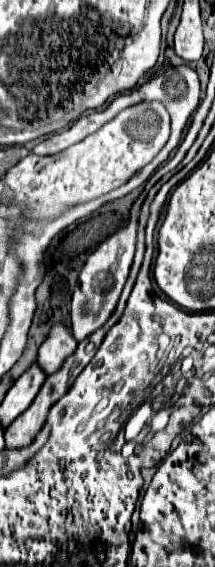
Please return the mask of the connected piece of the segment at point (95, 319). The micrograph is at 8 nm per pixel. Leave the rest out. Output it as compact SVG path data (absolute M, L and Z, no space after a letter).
M128 220L126 226L122 226L118 232L108 236L102 244L98 244L98 248L84 262L78 274L78 282L72 294L72 308L70 308L72 334L78 338L78 342L80 338L92 334L92 330L98 330L116 308L116 302L128 278L128 270L132 266L134 244L136 244L136 220Z

